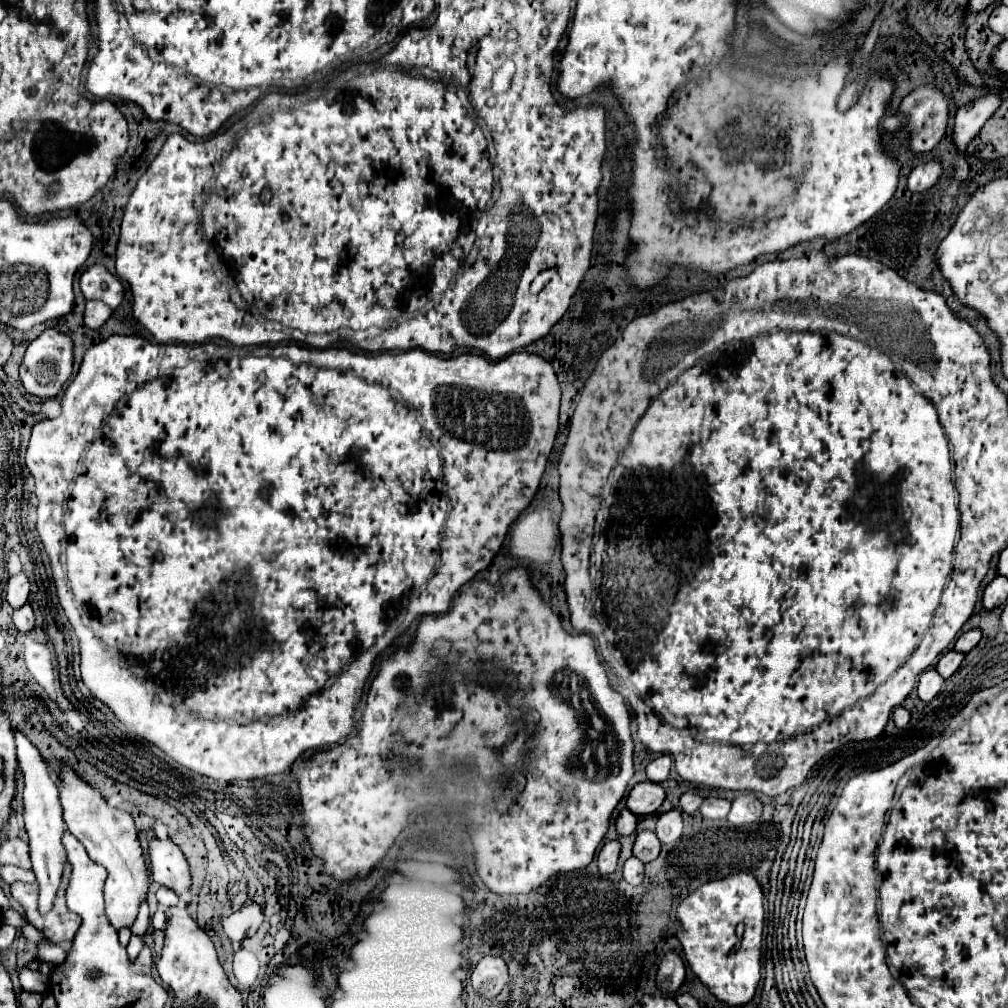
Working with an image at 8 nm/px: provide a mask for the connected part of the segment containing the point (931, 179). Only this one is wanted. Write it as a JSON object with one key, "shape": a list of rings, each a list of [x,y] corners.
{"shape":[[[929,161],[925,165],[917,165],[907,177],[907,189],[911,193],[925,193],[931,189],[941,175],[941,165],[937,161]]]}

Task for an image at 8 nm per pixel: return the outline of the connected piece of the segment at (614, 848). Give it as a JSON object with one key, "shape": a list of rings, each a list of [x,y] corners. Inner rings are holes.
{"shape":[[[607,841],[607,843],[601,847],[599,857],[597,857],[597,865],[599,865],[599,871],[601,871],[601,873],[613,873],[613,871],[615,871],[619,851],[621,851],[621,845],[619,845],[617,841]]]}

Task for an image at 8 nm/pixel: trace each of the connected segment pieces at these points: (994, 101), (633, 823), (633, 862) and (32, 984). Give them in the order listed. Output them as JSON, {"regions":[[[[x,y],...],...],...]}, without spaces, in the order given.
{"regions":[[[[985,95],[957,111],[955,127],[953,127],[953,143],[959,153],[967,151],[969,143],[977,137],[983,123],[987,121],[987,117],[991,117],[991,113],[993,113],[993,109],[997,109],[997,105],[1001,105],[1001,97]]],[[[623,809],[619,813],[619,817],[615,819],[615,829],[617,829],[617,835],[631,835],[637,827],[637,817],[633,813],[629,813],[627,809]]],[[[629,857],[623,863],[623,877],[633,887],[641,885],[641,881],[643,881],[643,863],[637,857]]],[[[27,966],[21,969],[19,979],[21,979],[21,987],[25,991],[44,993],[47,990],[48,978],[40,972],[30,970]]]]}

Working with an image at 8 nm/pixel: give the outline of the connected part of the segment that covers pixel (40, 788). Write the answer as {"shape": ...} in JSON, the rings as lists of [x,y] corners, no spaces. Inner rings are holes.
{"shape":[[[15,731],[15,743],[17,743],[17,763],[21,767],[23,783],[25,783],[23,803],[25,803],[25,829],[27,829],[29,847],[31,847],[31,863],[33,863],[37,881],[41,885],[39,909],[45,913],[51,909],[55,891],[59,887],[63,863],[65,863],[65,849],[61,849],[61,833],[65,831],[65,823],[61,817],[57,785],[49,779],[47,763],[43,761],[41,753],[37,751],[37,747],[33,747],[33,743],[21,731]]]}

